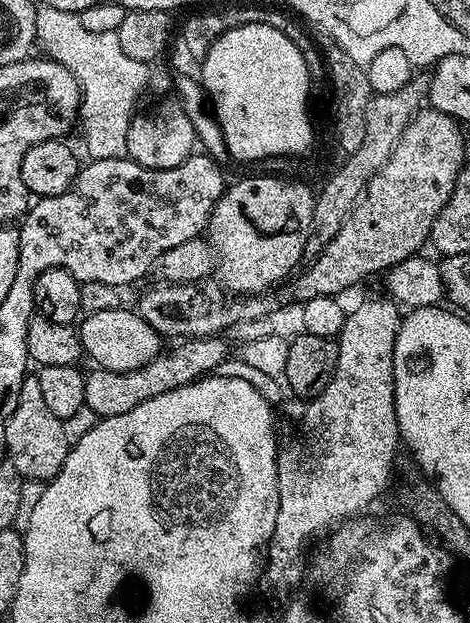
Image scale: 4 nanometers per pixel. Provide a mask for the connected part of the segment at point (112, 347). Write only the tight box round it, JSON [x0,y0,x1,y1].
[78,306,162,372]

